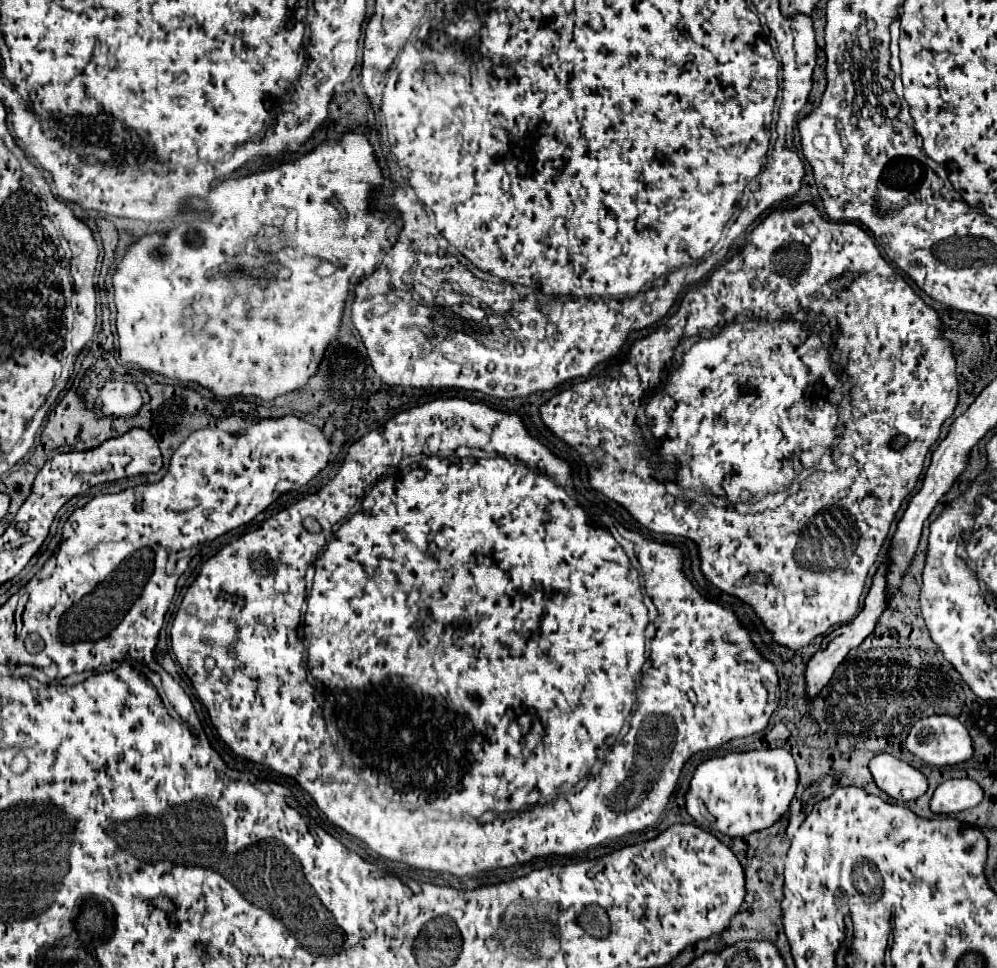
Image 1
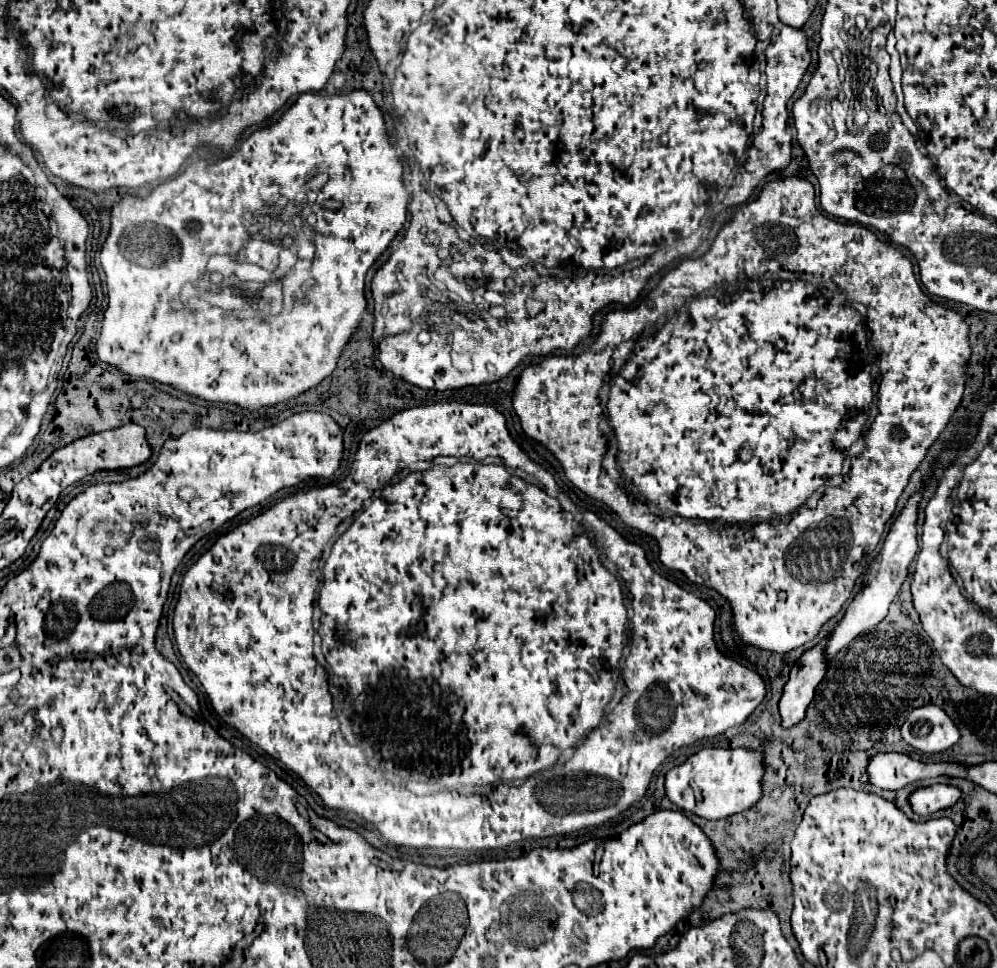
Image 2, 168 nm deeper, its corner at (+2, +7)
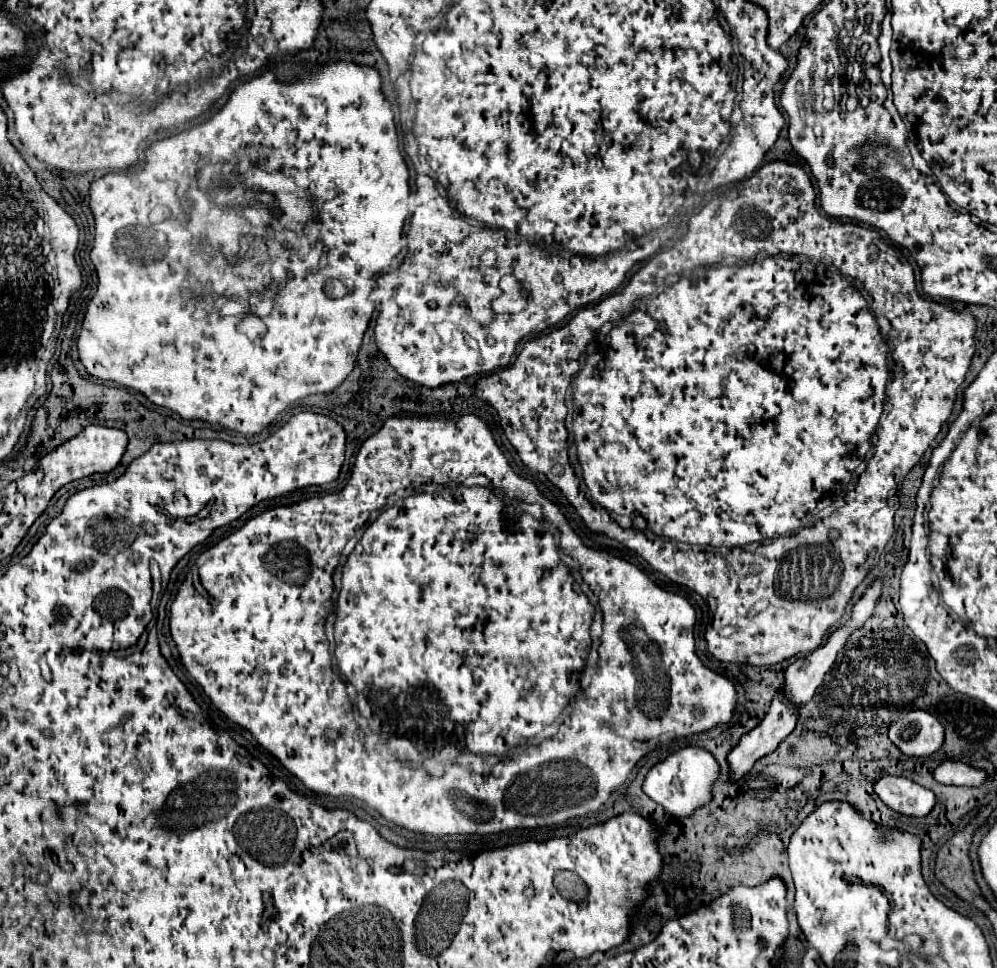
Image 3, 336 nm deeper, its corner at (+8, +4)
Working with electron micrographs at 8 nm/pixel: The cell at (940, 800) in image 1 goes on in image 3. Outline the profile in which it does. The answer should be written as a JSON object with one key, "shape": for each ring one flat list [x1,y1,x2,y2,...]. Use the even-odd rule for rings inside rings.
{"shape":[[886,775,874,783,874,793,896,813,924,817,934,807,934,793,906,777]]}

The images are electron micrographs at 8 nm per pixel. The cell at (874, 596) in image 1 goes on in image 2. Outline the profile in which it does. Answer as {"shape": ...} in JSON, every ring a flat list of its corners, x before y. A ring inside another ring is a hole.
{"shape":[[824,636,814,648,806,650,790,672,790,680,784,686,784,694,780,698,780,716,784,728,790,728,804,718,816,686,828,670,828,660,824,660,824,646,828,646,828,636]]}

